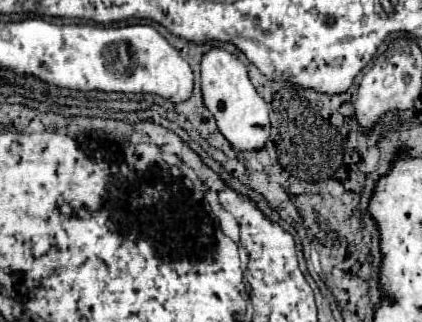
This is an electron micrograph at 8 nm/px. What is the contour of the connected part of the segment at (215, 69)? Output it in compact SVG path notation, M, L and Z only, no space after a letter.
M213 46L201 58L201 92L203 102L217 120L219 132L231 142L237 150L261 148L269 140L269 114L265 100L257 94L255 86L247 76L245 64L231 52Z

